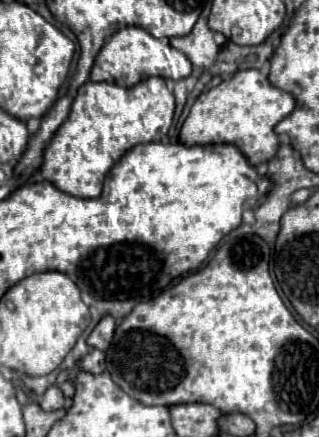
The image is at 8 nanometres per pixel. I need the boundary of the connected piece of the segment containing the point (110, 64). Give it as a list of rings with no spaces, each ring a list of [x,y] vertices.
[[[125,27],[125,29],[117,31],[101,47],[101,51],[95,57],[95,65],[91,69],[89,79],[91,81],[107,81],[107,83],[125,83],[125,87],[131,87],[131,85],[137,85],[141,79],[147,79],[153,75],[173,79],[173,81],[189,77],[191,75],[189,59],[185,59],[185,55],[181,55],[181,51],[177,51],[169,43],[149,35],[145,29]]]

